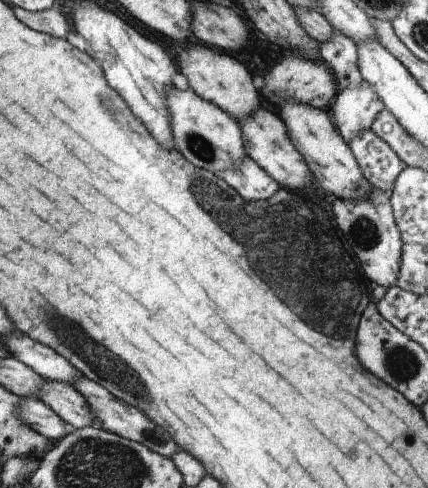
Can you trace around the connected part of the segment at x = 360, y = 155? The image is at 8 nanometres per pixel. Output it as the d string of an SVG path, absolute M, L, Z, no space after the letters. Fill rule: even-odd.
M371 128L358 132L348 143L357 157L364 181L390 195L396 178L407 164Z

